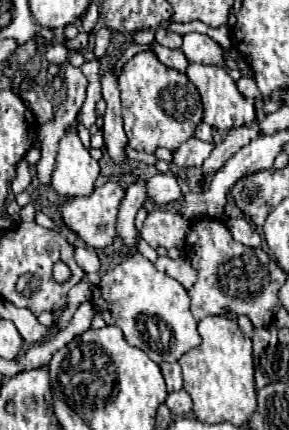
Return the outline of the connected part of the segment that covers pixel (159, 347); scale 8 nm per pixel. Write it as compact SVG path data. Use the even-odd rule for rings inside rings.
M139 252L125 258L119 266L105 272L101 276L101 284L93 290L93 304L99 308L99 316L105 312L111 312L111 316L103 316L107 324L115 324L123 330L127 342L131 346L141 348L153 362L177 362L185 352L201 344L201 336L197 332L197 320L193 318L189 310L189 294L187 290L173 278L169 278L165 272L159 272L147 258L143 258Z

